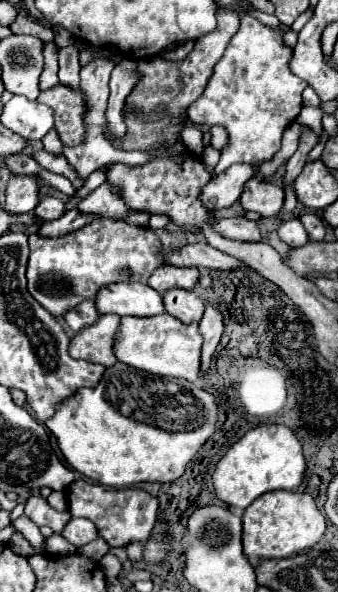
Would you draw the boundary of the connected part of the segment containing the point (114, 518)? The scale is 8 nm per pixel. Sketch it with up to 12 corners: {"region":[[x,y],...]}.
{"region":[[91,481],[67,487],[69,513],[111,547],[145,543],[157,497]]}

